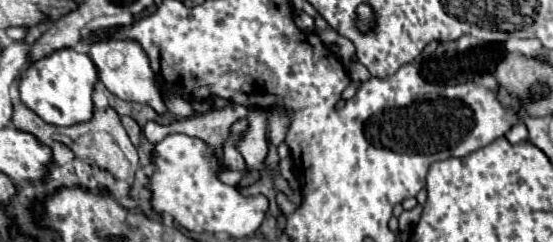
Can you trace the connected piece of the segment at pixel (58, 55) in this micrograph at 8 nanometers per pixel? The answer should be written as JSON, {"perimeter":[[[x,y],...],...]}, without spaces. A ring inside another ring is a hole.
{"perimeter":[[[72,47],[58,49],[40,61],[28,63],[18,77],[18,91],[22,103],[52,125],[76,125],[88,121],[94,111],[92,89],[98,81],[96,67],[86,53],[78,53]]]}

